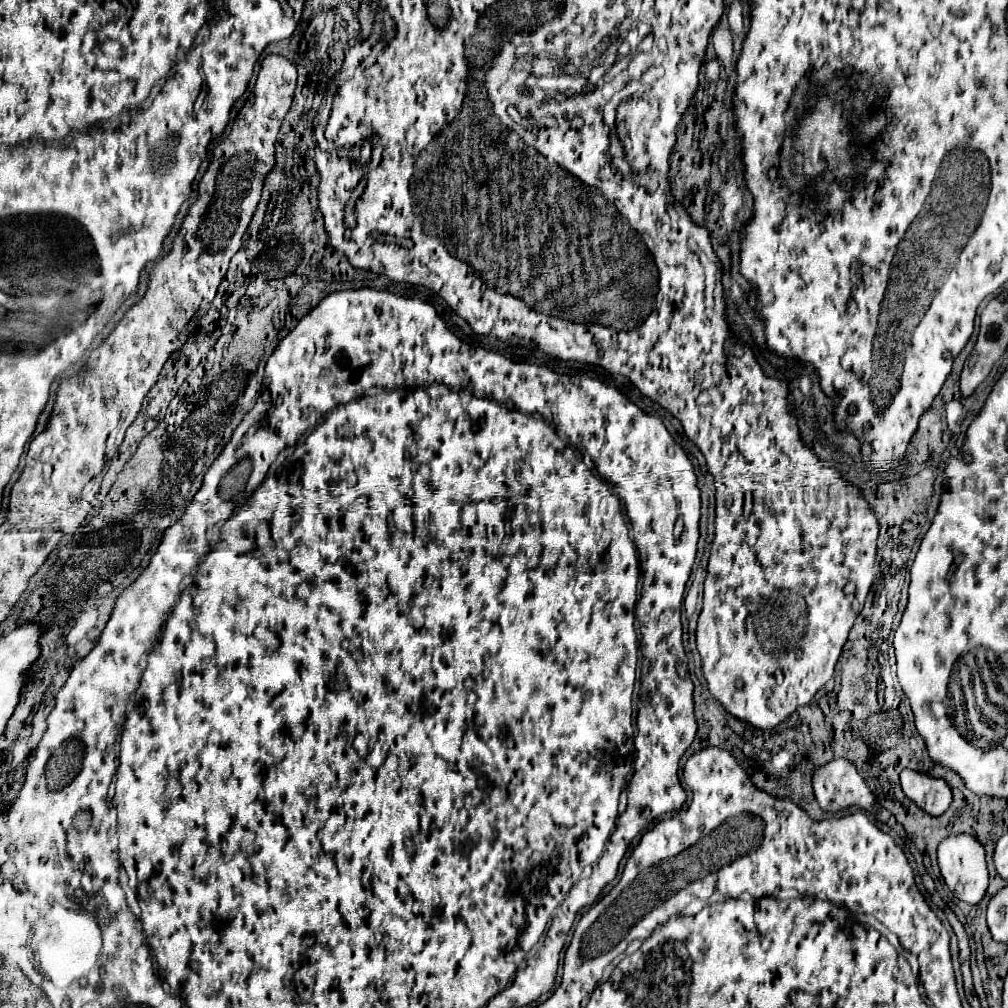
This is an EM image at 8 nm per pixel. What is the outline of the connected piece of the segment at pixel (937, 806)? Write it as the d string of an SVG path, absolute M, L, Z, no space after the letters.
M904 769L900 773L900 783L906 797L930 815L942 815L952 801L952 789L948 781L936 779L928 773Z

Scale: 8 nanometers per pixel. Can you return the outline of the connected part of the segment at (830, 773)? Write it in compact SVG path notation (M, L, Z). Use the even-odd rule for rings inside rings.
M832 759L814 771L812 783L814 795L824 811L858 807L876 813L876 795L856 771L854 761Z

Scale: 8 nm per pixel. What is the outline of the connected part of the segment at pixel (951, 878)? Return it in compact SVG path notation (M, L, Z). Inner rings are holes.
M972 833L948 835L938 845L938 865L940 865L940 873L946 885L956 893L960 901L968 905L976 905L984 899L990 873L988 873L988 863L986 863L986 851L984 851L984 845L978 841L978 837L974 837Z

